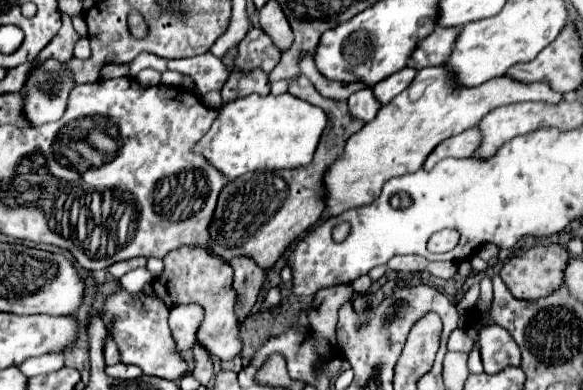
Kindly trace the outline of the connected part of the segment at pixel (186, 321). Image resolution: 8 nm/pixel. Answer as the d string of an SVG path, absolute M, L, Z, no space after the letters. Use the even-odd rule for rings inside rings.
M179 305L171 309L169 327L179 351L191 349L195 343L195 333L199 331L199 321L203 321L201 305Z

